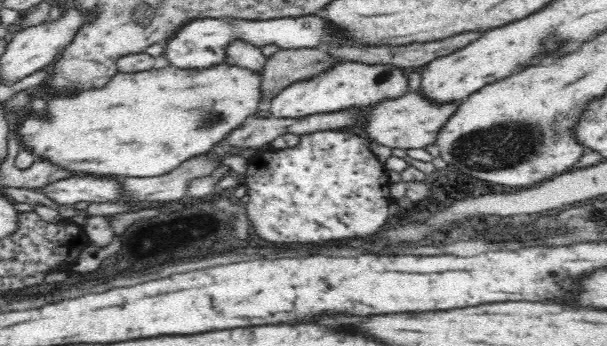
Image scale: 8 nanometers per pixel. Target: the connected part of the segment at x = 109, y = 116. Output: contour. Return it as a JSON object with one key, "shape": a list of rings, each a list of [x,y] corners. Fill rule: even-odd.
{"shape":[[[218,65],[212,69],[184,69],[176,66],[166,66],[162,69],[149,69],[146,71],[122,73],[116,72],[102,87],[90,88],[80,90],[79,93],[72,93],[71,95],[52,95],[46,100],[46,109],[44,114],[40,114],[35,110],[30,110],[22,121],[18,124],[16,135],[20,137],[20,143],[24,145],[25,149],[33,153],[37,160],[49,161],[54,163],[56,167],[69,171],[74,176],[112,176],[117,175],[121,179],[126,177],[159,177],[174,171],[182,162],[187,161],[188,158],[207,154],[212,152],[212,149],[222,142],[228,135],[236,128],[240,128],[245,119],[258,109],[258,103],[261,101],[259,94],[261,78],[257,73],[252,73],[247,69],[241,67],[234,67],[233,65]]]}

